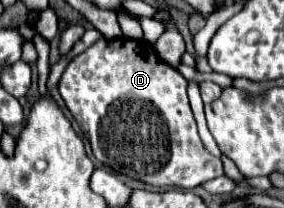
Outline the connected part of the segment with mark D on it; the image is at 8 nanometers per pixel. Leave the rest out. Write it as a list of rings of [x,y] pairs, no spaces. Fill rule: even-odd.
[[[102,39],[96,41],[90,49],[68,61],[58,83],[58,91],[66,107],[72,111],[80,129],[88,137],[92,153],[100,163],[108,165],[116,173],[148,185],[194,189],[204,181],[224,175],[224,171],[222,161],[208,155],[198,137],[186,89],[188,81],[178,69],[164,63],[146,41],[132,39],[112,39],[104,43]]]

